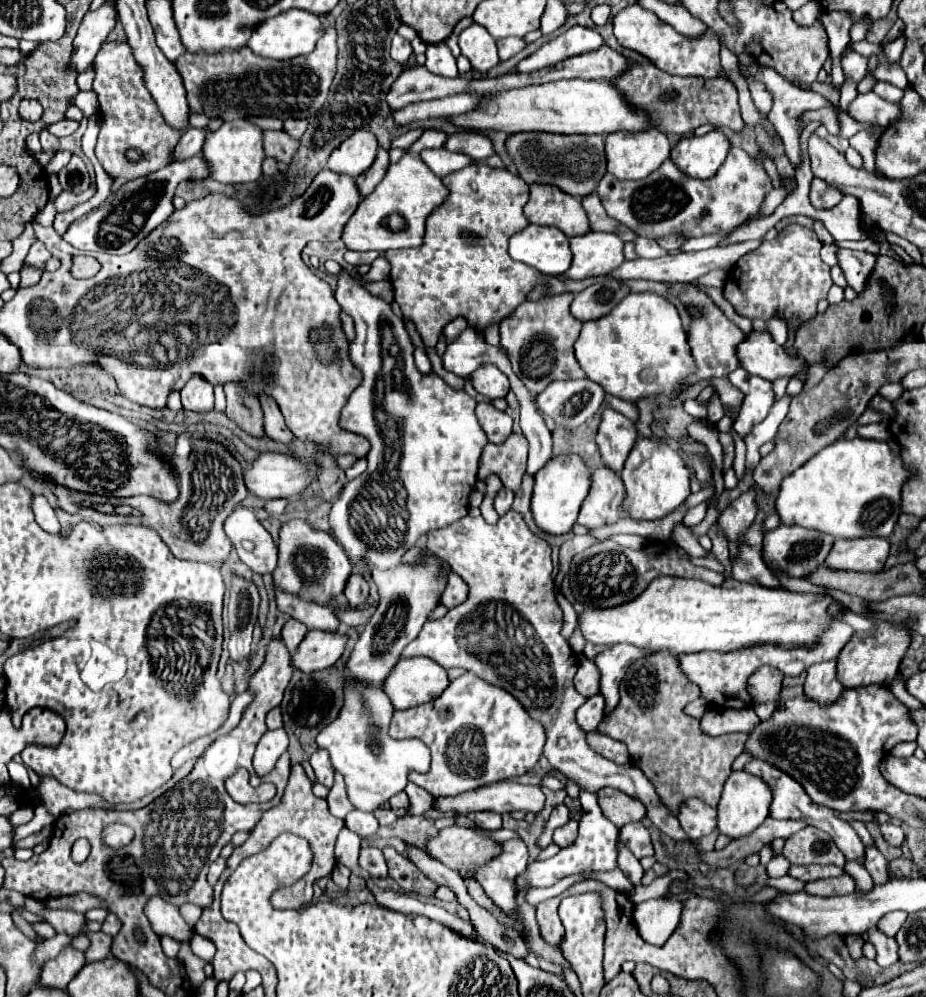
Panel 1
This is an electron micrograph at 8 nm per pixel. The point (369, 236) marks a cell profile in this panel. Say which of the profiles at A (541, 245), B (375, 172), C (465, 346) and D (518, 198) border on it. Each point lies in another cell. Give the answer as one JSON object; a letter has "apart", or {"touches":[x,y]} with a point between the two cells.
{"A":"apart","B":{"touches":[378,184]},"C":"apart","D":{"touches":[425,223]}}

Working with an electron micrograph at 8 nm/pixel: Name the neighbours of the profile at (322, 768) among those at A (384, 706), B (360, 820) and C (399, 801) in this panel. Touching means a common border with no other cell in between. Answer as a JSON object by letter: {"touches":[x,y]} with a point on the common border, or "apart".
{"A":{"touches":[329,758]},"B":"apart","C":"apart"}

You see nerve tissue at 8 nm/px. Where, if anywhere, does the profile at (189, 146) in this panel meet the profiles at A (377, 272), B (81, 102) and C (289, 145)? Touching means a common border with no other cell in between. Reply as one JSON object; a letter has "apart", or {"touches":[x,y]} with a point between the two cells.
{"A":"apart","B":"apart","C":"apart"}

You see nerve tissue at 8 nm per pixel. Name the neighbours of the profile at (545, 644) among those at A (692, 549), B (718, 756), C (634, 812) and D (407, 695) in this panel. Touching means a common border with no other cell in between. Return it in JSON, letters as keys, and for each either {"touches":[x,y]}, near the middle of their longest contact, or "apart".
{"A":"apart","B":{"touches":[654,787]},"C":{"touches":[627,794]},"D":{"touches":[427,657]}}

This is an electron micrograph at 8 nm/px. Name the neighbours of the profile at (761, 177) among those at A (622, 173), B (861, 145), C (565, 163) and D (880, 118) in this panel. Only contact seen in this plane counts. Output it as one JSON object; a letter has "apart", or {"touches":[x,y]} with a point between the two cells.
{"A":{"touches":[640,178]},"B":"apart","C":{"touches":[599,181]},"D":"apart"}

